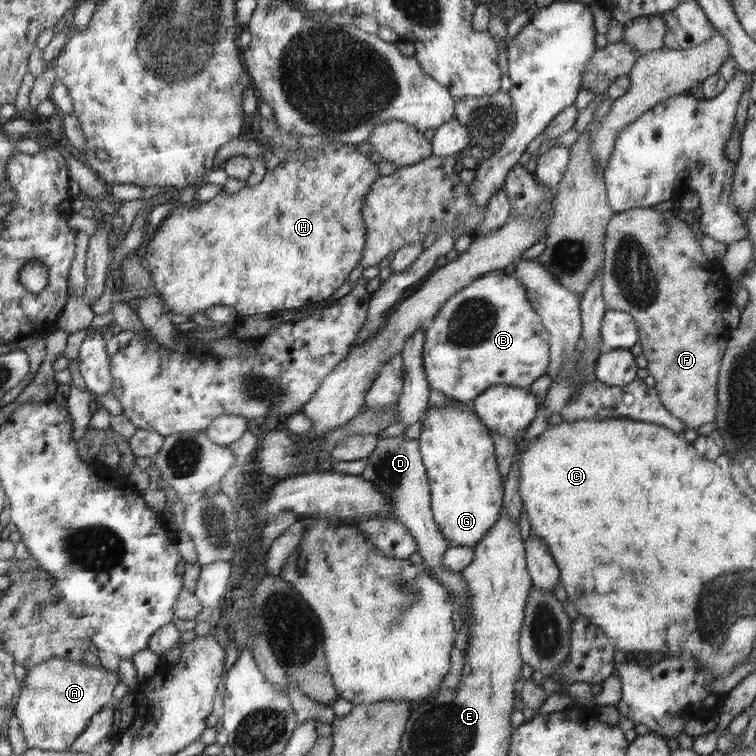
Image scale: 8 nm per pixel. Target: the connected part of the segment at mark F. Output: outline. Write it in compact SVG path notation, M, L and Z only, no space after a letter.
M639 208L630 209L620 213L614 213L608 226L606 227L606 238L604 241L605 257L603 265L601 266L601 280L602 280L602 296L608 309L628 312L636 318L640 330L640 344L642 344L642 354L647 360L647 369L650 379L654 381L656 389L659 390L660 399L664 406L671 411L674 417L680 419L686 425L686 429L693 428L698 430L703 424L713 422L716 418L718 398L717 398L717 380L719 370L721 367L721 360L727 346L728 336L730 336L730 330L726 328L724 320L722 320L722 310L726 311L726 304L730 304L731 298L730 280L725 272L716 272L716 268L721 268L719 260L712 262L708 260L708 256L704 254L700 242L696 240L696 234L694 230L684 222L680 220L680 213L675 214L675 211L669 210L660 212L651 208Z

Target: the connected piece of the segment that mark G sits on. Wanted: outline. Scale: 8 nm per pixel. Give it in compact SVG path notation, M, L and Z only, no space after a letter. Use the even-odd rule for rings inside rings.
M466 403L464 408L429 406L421 423L422 429L418 441L424 466L427 467L427 478L431 480L431 510L434 512L434 520L439 524L439 530L443 532L444 539L447 539L450 546L478 545L501 518L500 510L502 510L502 480L496 468L494 442L488 434L488 428L469 403Z

